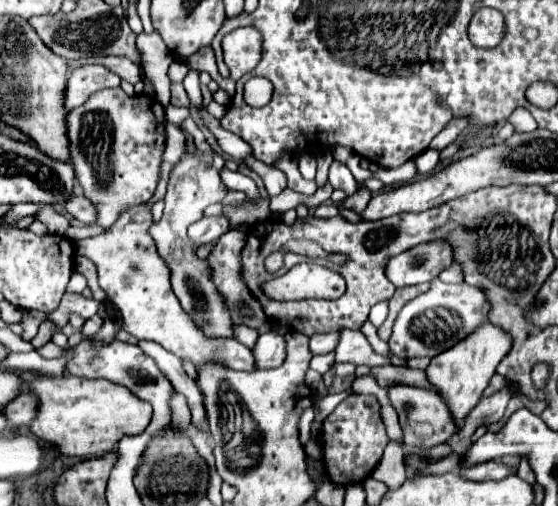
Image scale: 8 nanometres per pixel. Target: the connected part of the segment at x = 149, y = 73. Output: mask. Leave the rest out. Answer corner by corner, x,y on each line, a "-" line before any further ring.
142,31
138,35
138,49
142,49
142,71
154,83
160,83
160,89
156,89
156,95
160,95
160,103
166,107
170,103
170,79
166,71
174,61
170,57
170,49
166,49
166,43
156,31
152,33

